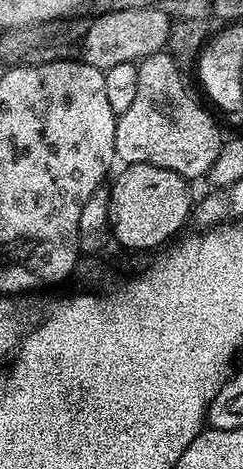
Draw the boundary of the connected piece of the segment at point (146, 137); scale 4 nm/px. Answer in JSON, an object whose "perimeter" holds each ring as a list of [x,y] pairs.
{"perimeter":[[[171,54],[146,56],[137,66],[137,94],[133,96],[133,105],[115,121],[116,160],[123,165],[157,165],[188,181],[207,177],[225,142],[224,136],[219,136],[214,117],[191,96],[183,71]]]}

